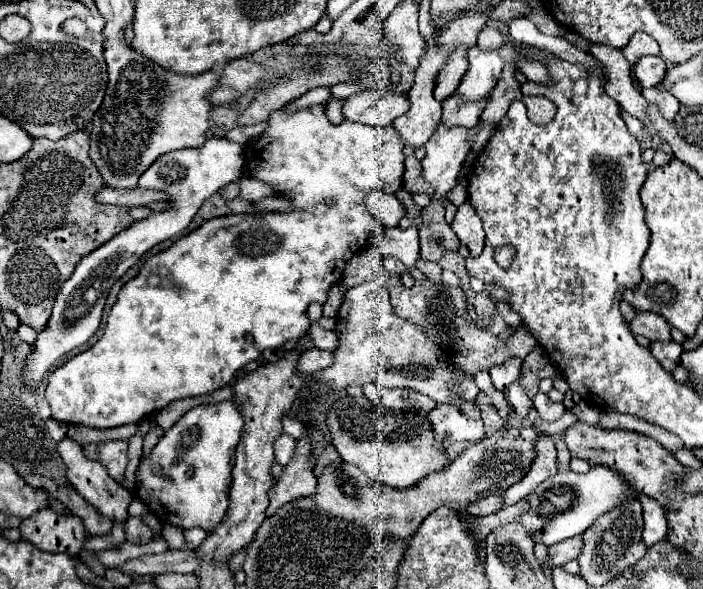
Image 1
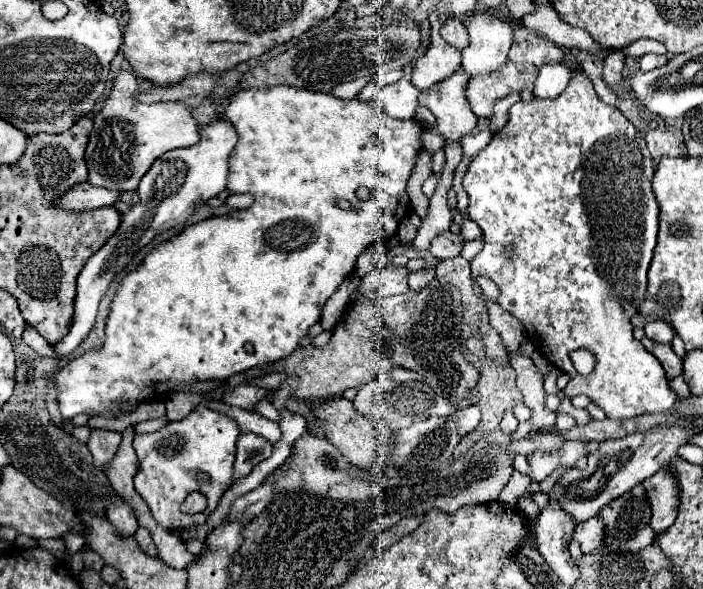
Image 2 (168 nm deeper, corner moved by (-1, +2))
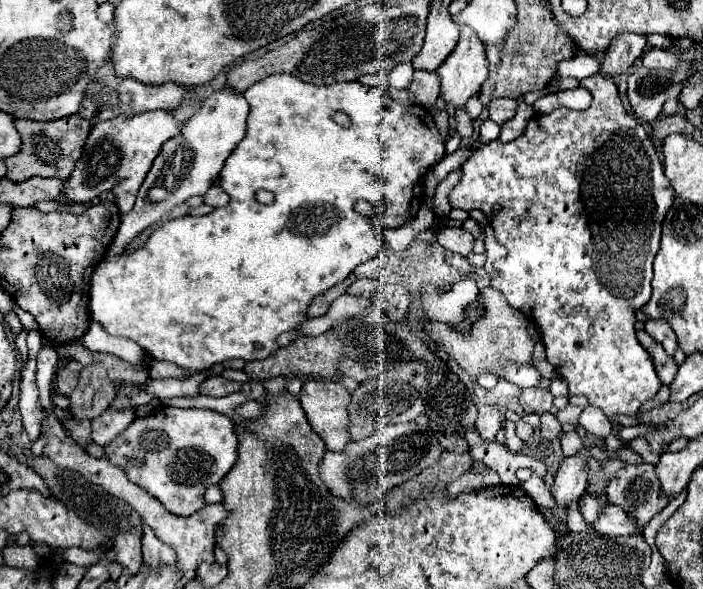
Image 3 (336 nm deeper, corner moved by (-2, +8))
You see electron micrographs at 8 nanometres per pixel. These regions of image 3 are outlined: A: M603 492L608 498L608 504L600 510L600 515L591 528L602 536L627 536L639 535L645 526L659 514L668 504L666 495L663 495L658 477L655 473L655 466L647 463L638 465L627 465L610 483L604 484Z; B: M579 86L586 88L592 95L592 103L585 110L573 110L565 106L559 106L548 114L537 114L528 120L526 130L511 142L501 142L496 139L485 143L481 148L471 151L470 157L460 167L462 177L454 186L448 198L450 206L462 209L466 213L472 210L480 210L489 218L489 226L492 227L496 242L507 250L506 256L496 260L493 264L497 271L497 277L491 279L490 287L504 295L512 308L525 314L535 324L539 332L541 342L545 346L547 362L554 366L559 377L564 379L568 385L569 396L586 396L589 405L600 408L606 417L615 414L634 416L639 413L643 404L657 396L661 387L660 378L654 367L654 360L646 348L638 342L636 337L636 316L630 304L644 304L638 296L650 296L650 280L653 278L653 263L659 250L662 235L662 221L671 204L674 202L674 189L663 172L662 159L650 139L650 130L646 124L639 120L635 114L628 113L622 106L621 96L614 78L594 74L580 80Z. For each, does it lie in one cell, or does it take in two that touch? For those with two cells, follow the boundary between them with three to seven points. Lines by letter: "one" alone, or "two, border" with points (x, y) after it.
A: two, border (608, 503), (618, 506), (640, 531)
B: one

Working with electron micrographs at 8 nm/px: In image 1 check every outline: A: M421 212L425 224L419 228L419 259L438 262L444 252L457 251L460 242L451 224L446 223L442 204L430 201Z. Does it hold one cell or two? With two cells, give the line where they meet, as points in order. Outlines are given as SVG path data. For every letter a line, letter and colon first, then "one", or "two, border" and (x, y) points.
A: one

